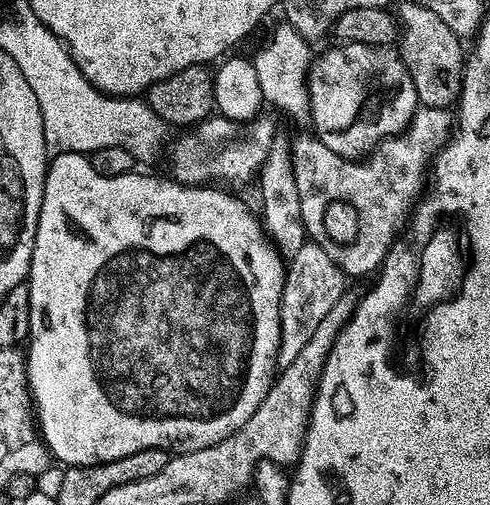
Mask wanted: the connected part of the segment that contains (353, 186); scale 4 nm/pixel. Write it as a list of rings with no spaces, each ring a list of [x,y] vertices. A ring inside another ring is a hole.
[[[422,106],[414,114],[414,120],[407,134],[395,136],[380,146],[382,155],[374,159],[370,166],[364,160],[351,160],[342,158],[336,152],[332,152],[327,146],[319,142],[317,137],[302,139],[294,146],[294,170],[302,191],[302,222],[306,225],[306,233],[309,241],[320,244],[328,256],[348,276],[354,274],[370,274],[379,269],[385,263],[387,255],[395,249],[394,241],[398,233],[406,226],[410,218],[410,209],[422,190],[422,177],[426,174],[426,168],[431,165],[432,160],[426,154],[434,158],[430,150],[438,154],[434,146],[441,151],[438,142],[442,140],[442,134],[446,133],[446,116],[450,112],[447,108],[432,108]]]

